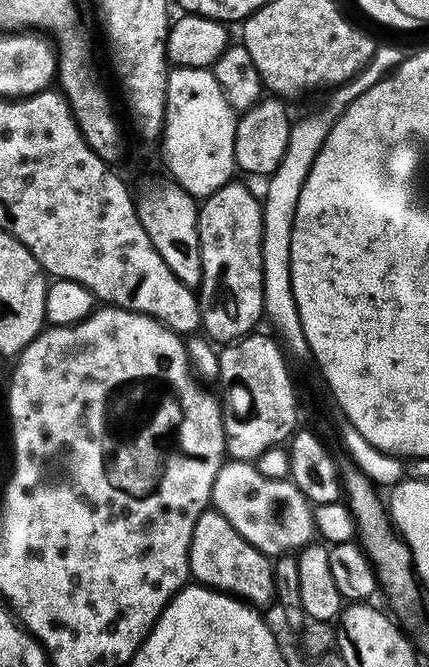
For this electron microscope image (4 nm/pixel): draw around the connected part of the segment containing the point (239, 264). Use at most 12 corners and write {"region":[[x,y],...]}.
{"region":[[231,182],[199,205],[202,328],[265,319],[264,206]]}

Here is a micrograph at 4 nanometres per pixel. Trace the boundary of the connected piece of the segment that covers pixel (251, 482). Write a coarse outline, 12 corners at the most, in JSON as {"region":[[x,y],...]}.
{"region":[[244,472],[215,507],[265,555],[303,549],[315,513],[290,480]]}

